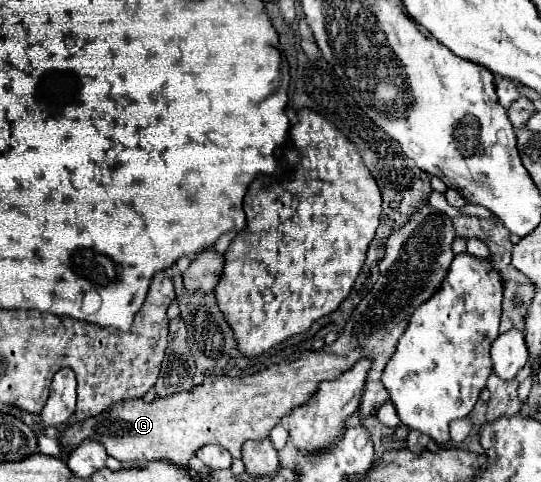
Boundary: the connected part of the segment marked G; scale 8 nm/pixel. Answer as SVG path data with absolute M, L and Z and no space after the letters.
M429 203L419 205L409 221L387 237L379 279L355 307L337 341L325 345L321 351L295 353L283 359L279 365L241 379L205 379L201 385L193 387L193 391L183 391L151 403L145 403L143 399L121 401L97 417L77 421L67 427L67 431L61 435L63 449L75 449L83 439L97 439L105 445L107 453L121 463L133 461L141 465L147 461L165 459L187 465L197 449L217 443L233 457L241 457L241 445L247 439L265 439L285 415L315 395L321 381L337 379L363 357L371 359L371 369L367 373L357 411L361 423L365 423L367 417L375 415L375 409L389 401L389 393L381 383L383 367L395 353L395 345L407 329L413 311L439 291L455 257L451 251L453 241L453 221L445 213L433 211Z

